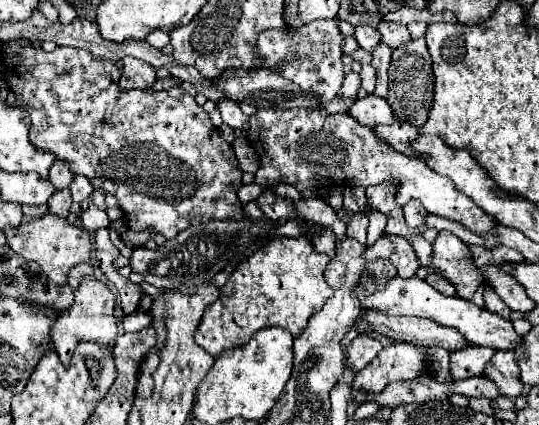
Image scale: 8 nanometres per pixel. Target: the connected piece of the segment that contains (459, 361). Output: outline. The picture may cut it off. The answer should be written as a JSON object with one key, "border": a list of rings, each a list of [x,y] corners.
{"border":[[[471,346],[465,348],[463,352],[453,352],[451,354],[451,378],[453,380],[463,380],[471,376],[481,376],[485,364],[491,360],[495,354],[493,348],[483,348],[483,346]]]}

